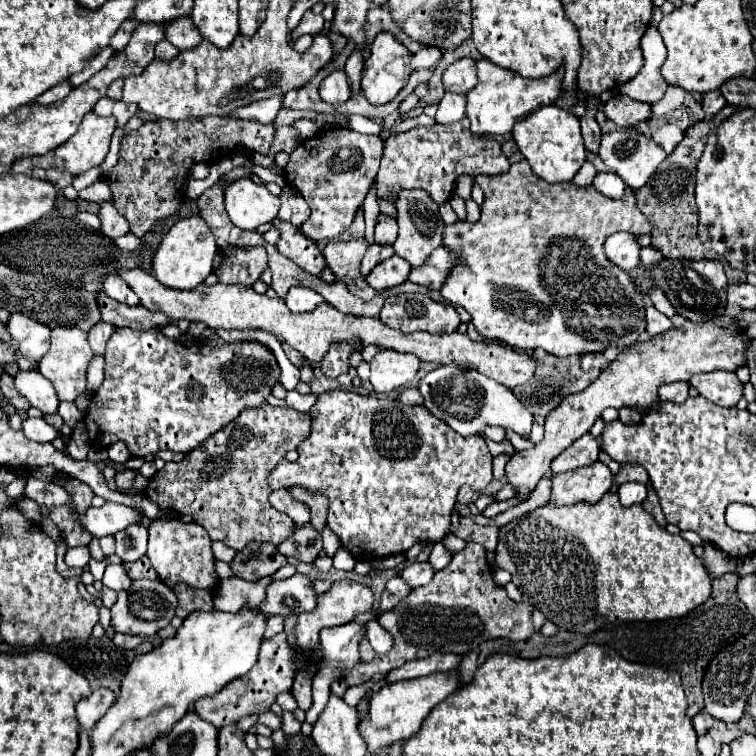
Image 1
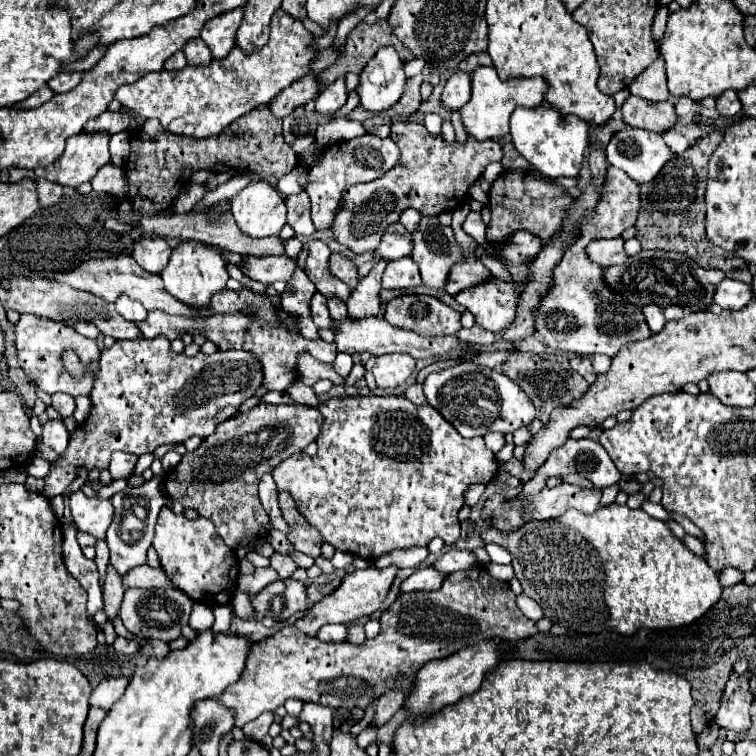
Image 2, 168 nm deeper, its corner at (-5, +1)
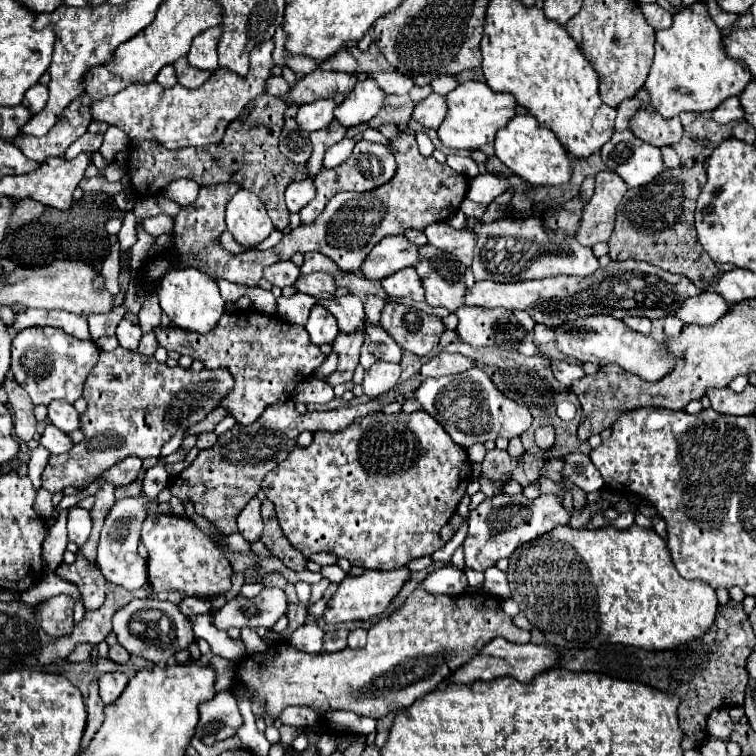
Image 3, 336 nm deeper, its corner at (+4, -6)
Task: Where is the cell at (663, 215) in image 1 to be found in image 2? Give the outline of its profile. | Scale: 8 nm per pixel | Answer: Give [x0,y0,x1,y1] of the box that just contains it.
[636,132,752,284]

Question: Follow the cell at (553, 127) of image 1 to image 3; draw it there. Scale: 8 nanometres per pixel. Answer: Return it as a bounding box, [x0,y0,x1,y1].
[495,115,571,185]

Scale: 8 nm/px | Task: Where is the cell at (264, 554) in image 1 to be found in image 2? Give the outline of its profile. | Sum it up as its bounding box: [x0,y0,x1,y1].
[270,554,298,578]

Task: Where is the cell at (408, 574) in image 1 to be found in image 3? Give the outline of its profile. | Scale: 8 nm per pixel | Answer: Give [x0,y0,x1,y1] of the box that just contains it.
[465,493,571,571]

